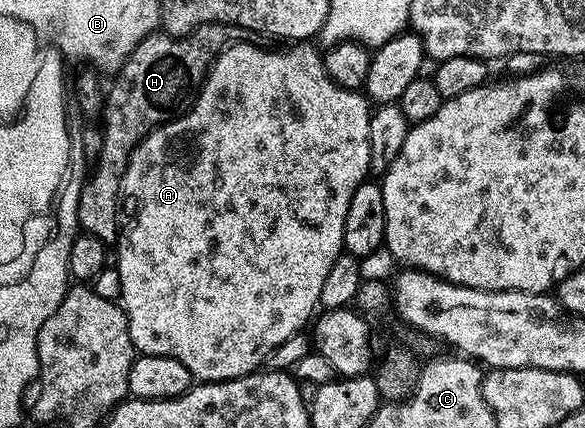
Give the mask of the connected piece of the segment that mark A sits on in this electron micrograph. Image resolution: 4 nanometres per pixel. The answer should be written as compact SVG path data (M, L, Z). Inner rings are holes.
M232 43L215 58L195 104L182 117L150 133L132 151L123 176L121 213L131 222L128 225L126 222L117 241L117 268L121 275L121 308L127 315L131 344L140 354L165 355L185 363L192 378L199 383L232 381L256 372L278 345L300 332L303 324L316 316L321 286L333 263L337 263L344 252L343 232L353 191L369 177L369 123L373 109L368 98L362 92L346 89L329 79L320 50L314 44L295 43L284 53L243 44L247 43Z

